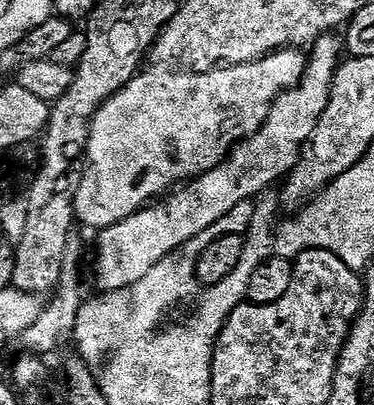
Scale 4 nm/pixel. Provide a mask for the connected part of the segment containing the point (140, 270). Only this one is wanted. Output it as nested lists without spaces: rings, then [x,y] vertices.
[[[334,33],[324,34],[309,50],[307,67],[303,79],[293,89],[279,95],[279,99],[269,108],[269,116],[265,124],[252,137],[240,142],[229,157],[215,166],[208,174],[192,178],[180,185],[174,192],[168,193],[162,200],[155,200],[146,208],[130,214],[125,220],[107,226],[98,231],[99,243],[95,246],[95,282],[103,292],[122,292],[137,284],[153,264],[165,260],[165,256],[180,250],[189,240],[201,236],[201,232],[215,228],[222,218],[227,218],[242,202],[258,199],[264,192],[272,189],[271,185],[282,183],[297,164],[303,146],[313,136],[313,128],[317,128],[317,120],[321,120],[321,112],[325,112],[325,104],[329,104],[331,85],[335,79],[336,69],[341,61],[341,42],[335,39]]]

